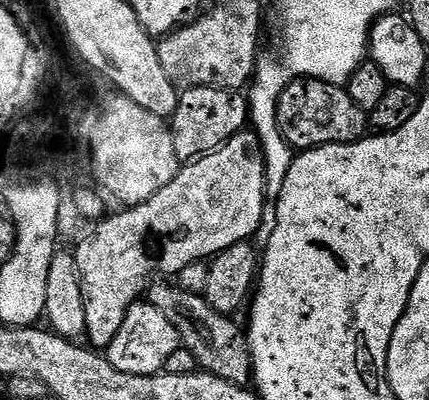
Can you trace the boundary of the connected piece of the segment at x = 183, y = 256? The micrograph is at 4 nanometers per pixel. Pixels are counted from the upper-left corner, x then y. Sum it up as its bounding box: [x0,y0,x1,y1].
[75,127,266,350]

